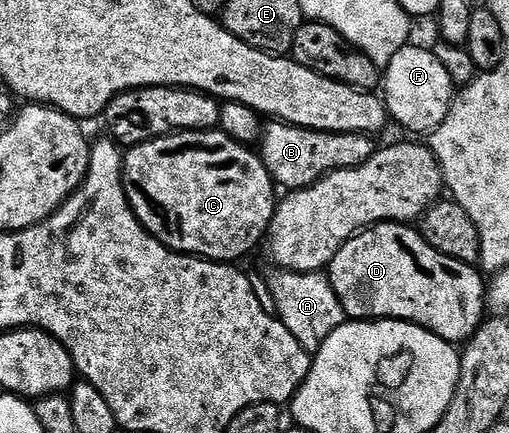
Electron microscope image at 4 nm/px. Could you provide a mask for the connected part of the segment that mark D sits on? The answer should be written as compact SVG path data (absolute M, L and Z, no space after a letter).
M381 222L359 231L333 256L329 267L331 287L337 292L337 300L348 319L396 318L399 322L417 324L452 344L466 343L485 321L483 309L488 309L489 298L482 276L472 263L453 260L437 252L414 225L402 222Z

